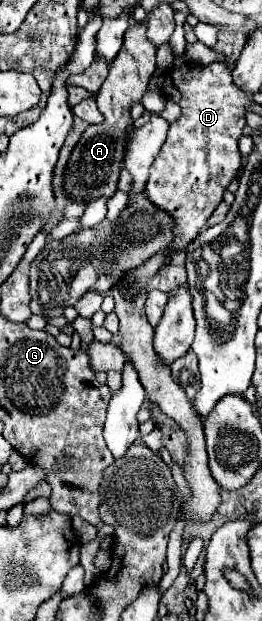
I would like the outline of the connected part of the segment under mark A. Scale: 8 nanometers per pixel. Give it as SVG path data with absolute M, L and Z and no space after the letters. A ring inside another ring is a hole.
M133 22L125 32L125 42L119 52L119 58L111 62L109 76L103 82L101 90L95 94L97 106L101 108L105 122L97 126L89 126L79 144L75 146L65 174L65 186L67 192L77 202L91 202L99 196L113 196L117 190L117 180L121 172L121 164L125 158L125 132L131 128L131 106L139 104L147 92L147 84L155 72L155 52L157 46L147 38L147 24L145 22Z

